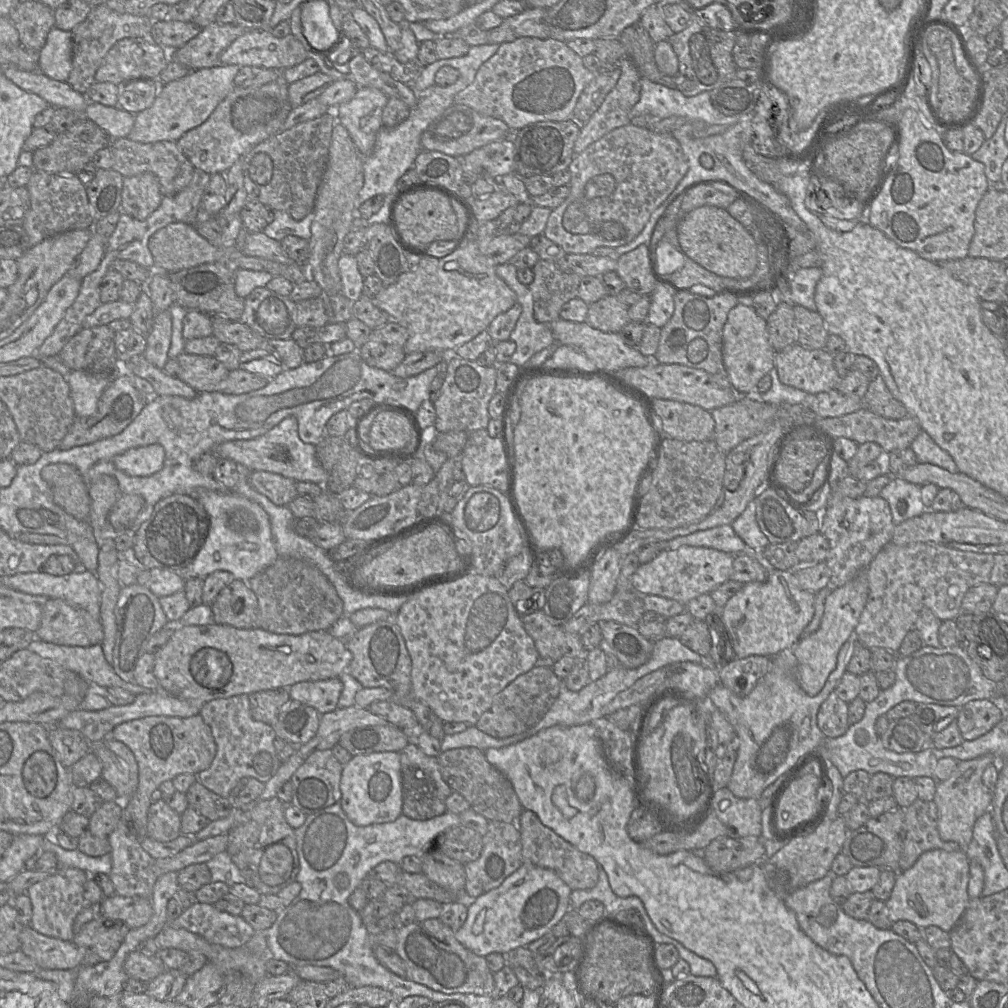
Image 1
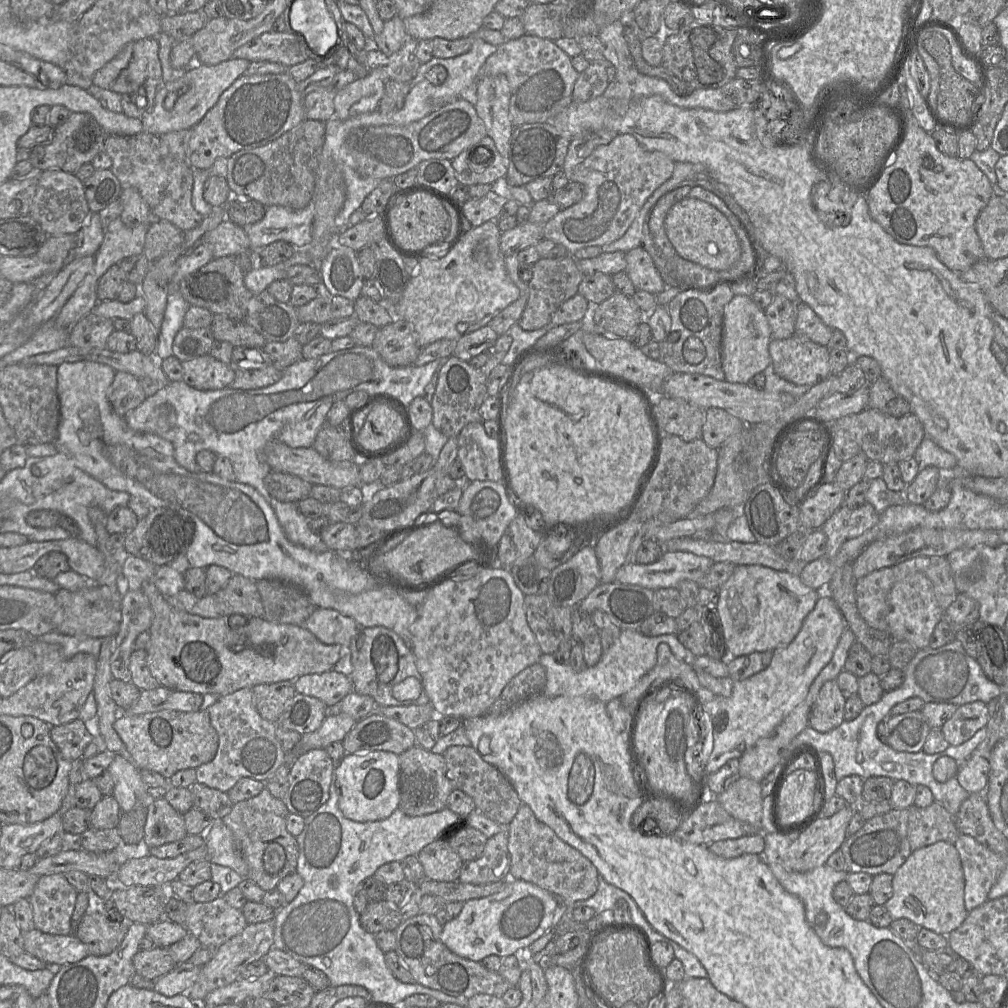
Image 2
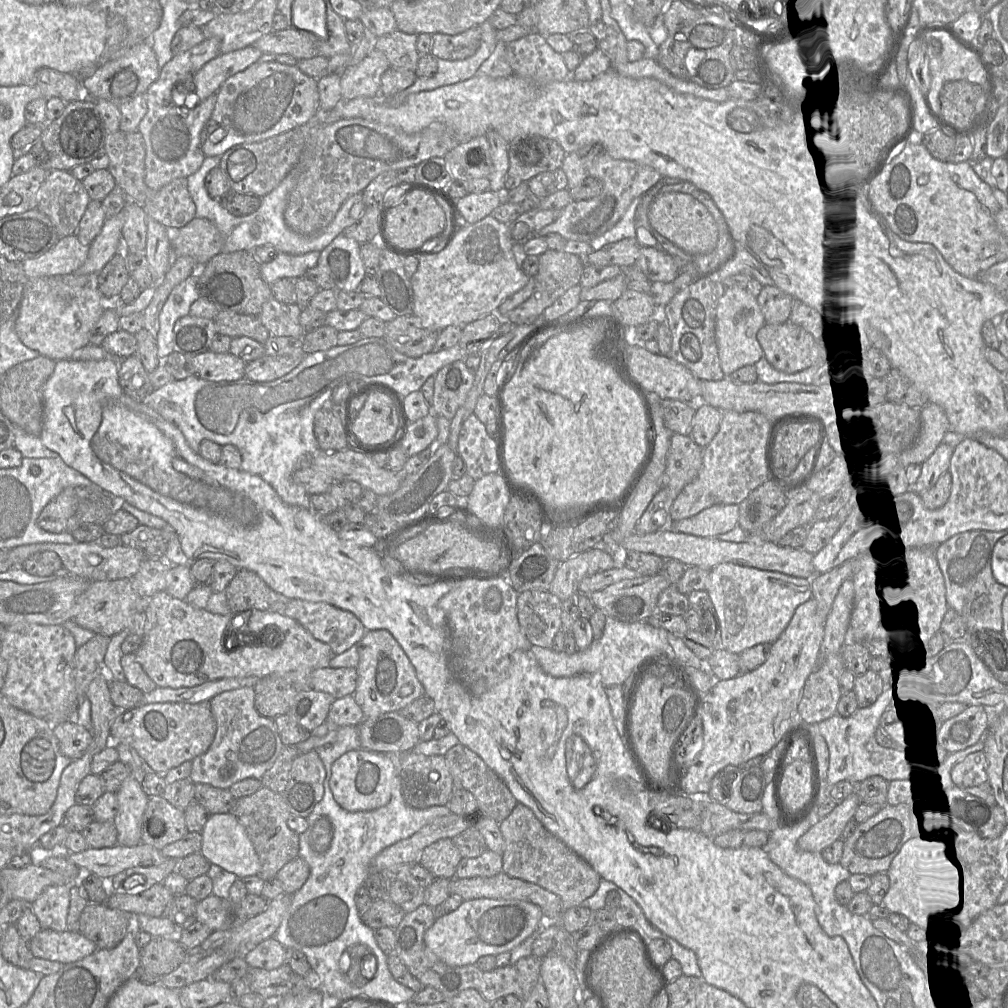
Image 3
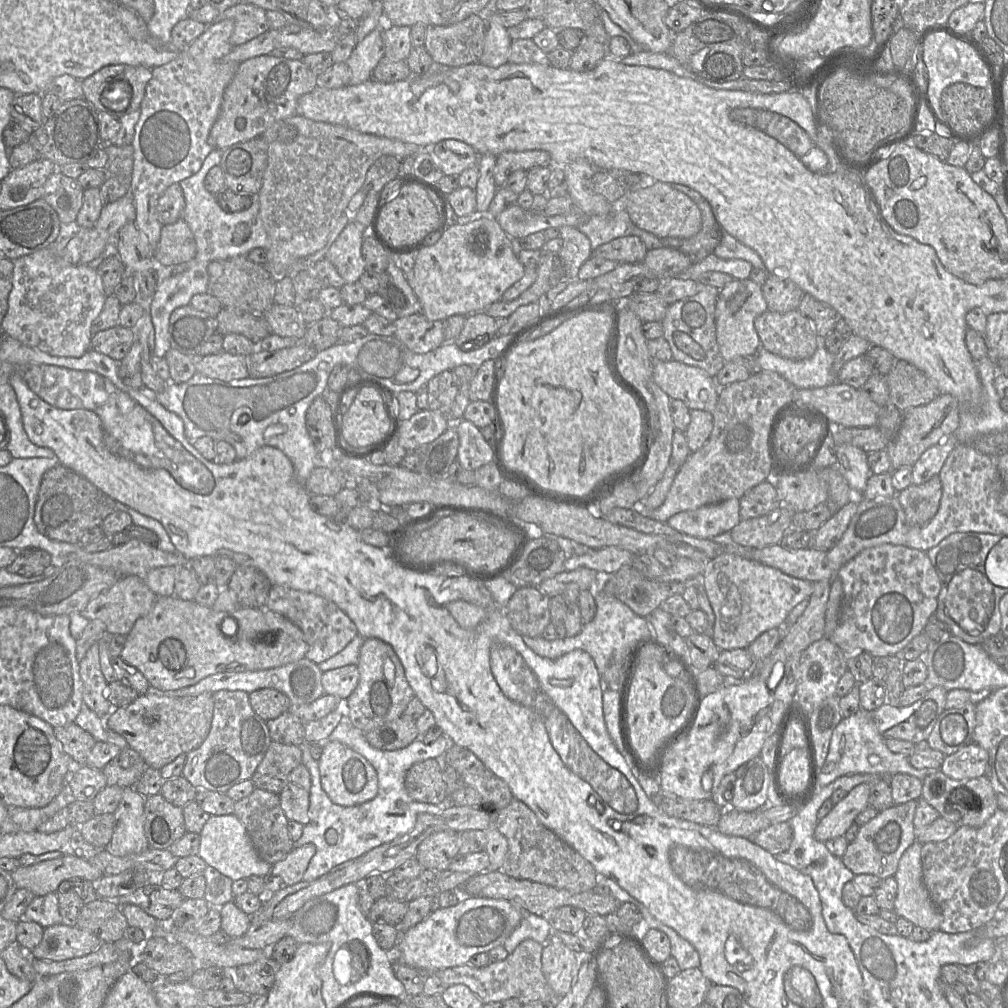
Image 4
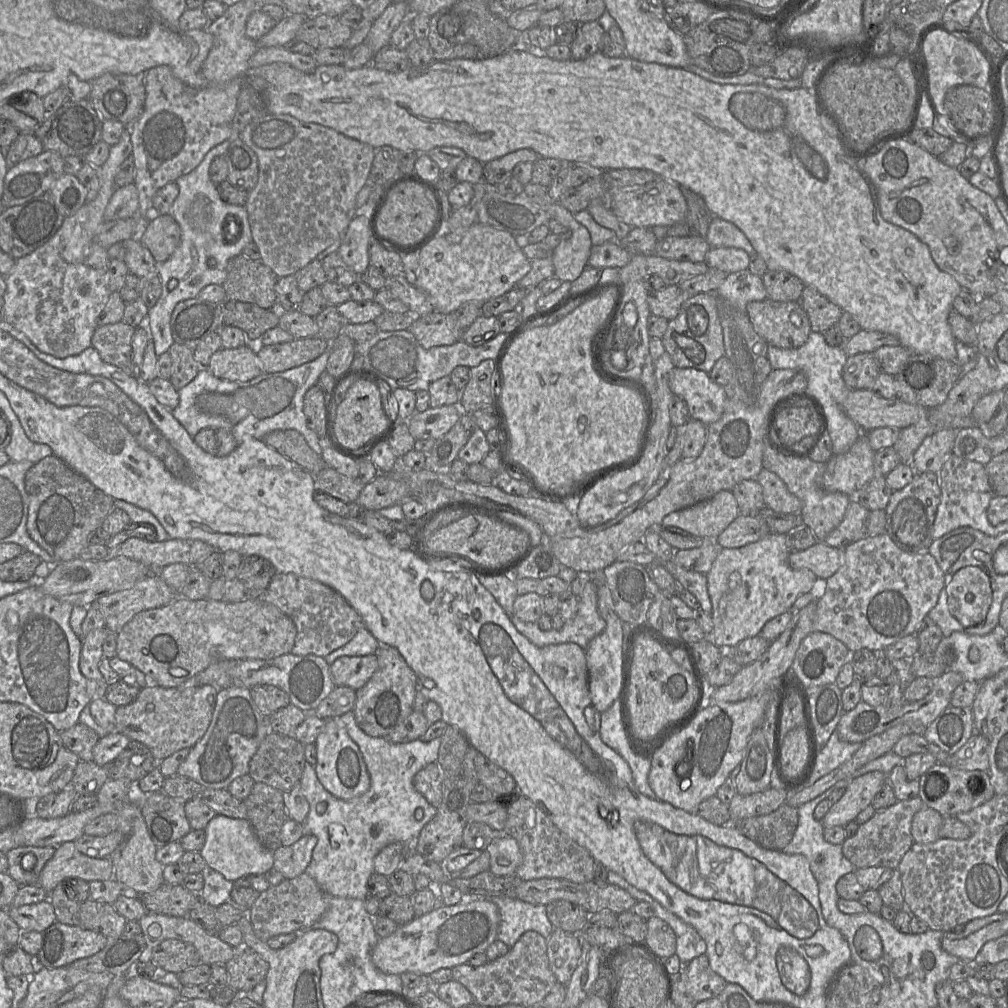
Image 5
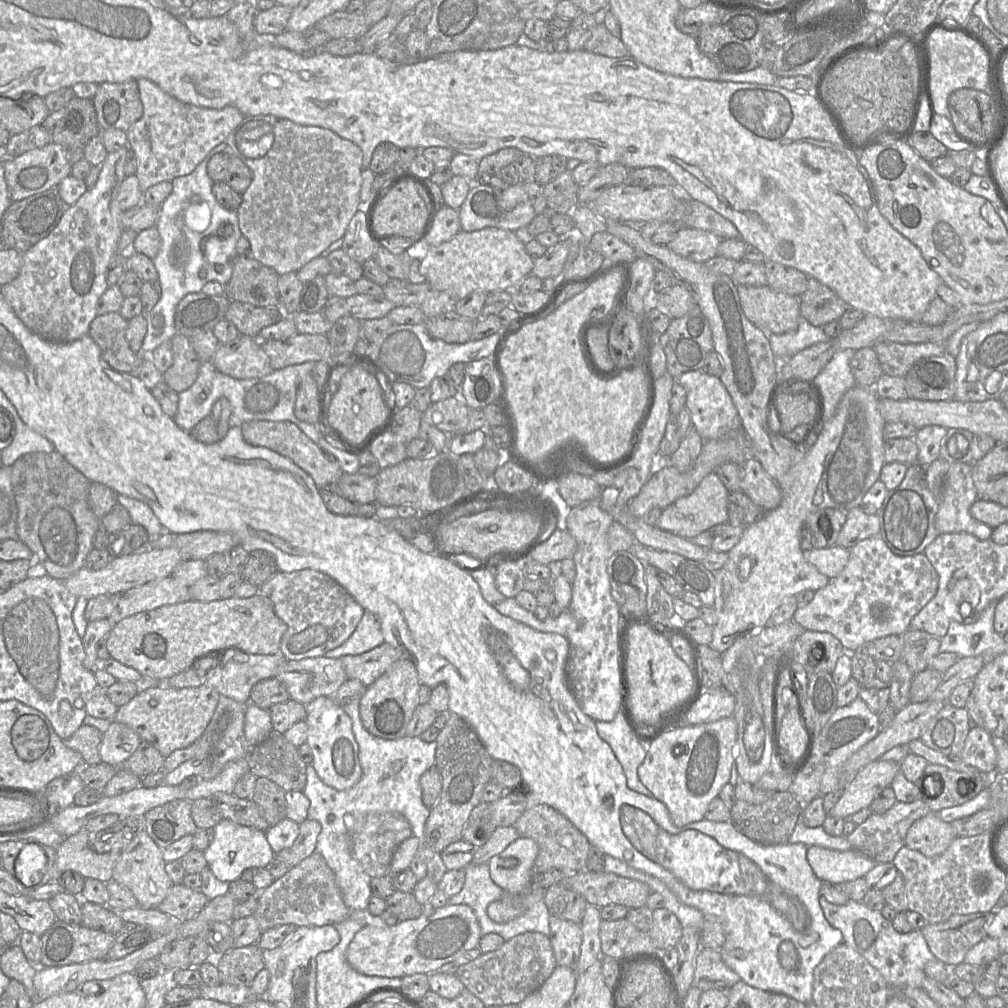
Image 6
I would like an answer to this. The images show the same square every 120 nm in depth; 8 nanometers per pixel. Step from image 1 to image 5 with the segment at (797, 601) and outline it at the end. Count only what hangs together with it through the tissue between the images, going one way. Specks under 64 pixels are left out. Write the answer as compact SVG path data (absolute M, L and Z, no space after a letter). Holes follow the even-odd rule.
M769 533L761 540L748 544L740 548L721 548L717 558L715 559L710 571L706 574L707 577L707 589L712 603L712 619L713 630L710 636L708 636L712 642L723 650L733 649L742 640L757 636L761 633L764 625L772 618L792 609L792 606L796 599L801 595L808 592L816 592L821 584L824 584L825 580L820 580L812 571L808 569L793 569L789 565L789 555L792 552L790 549L790 538L788 534Z

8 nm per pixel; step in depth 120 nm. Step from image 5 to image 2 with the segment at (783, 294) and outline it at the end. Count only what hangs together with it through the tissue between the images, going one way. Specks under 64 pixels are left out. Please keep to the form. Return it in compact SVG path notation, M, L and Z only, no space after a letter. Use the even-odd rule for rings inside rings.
M775 294L771 304L764 310L772 339L787 339L796 334L796 303Z

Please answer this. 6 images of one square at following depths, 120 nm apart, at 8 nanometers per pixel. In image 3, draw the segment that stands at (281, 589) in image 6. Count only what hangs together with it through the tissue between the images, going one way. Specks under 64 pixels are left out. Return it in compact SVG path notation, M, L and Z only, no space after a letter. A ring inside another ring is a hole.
M290 599L282 613L300 623L311 635L340 655L356 645L367 630L350 612L326 602Z

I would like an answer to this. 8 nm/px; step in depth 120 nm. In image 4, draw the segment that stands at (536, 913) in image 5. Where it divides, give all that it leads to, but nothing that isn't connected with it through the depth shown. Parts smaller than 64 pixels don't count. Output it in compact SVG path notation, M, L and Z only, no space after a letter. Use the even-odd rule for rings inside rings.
M523 912L519 925L505 940L503 945L508 954L510 954L526 939L532 939L541 944L545 944L551 934L551 927L544 917Z

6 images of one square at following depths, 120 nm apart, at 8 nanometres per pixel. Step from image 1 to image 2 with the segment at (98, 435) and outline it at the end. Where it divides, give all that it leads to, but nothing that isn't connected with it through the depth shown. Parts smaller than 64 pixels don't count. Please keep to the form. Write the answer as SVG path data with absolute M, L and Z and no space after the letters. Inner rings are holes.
M116 372L108 390L108 399L117 415L125 417L139 407L146 398L140 379L127 372Z

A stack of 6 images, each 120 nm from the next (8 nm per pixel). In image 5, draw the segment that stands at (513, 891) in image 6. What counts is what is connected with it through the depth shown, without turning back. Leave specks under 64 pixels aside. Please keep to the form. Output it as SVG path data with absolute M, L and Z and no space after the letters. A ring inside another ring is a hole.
M503 833L495 837L488 848L489 871L496 876L514 875L522 862L522 853L517 841Z

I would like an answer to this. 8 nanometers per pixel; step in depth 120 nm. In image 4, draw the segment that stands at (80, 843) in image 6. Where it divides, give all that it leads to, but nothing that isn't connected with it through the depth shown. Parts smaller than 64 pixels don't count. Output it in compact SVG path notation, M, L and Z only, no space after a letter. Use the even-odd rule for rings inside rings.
M65 852L57 859L31 866L21 866L11 874L18 889L26 889L32 892L35 897L55 893L64 881L98 882L103 877L102 872L88 860L71 852Z

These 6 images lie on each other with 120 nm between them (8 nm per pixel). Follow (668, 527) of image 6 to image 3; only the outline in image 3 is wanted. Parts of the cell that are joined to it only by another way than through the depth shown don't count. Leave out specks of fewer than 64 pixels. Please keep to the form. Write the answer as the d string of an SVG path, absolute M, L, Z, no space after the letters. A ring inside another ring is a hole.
M736 504L713 505L694 516L674 522L673 529L701 537L717 536L739 525L739 511Z

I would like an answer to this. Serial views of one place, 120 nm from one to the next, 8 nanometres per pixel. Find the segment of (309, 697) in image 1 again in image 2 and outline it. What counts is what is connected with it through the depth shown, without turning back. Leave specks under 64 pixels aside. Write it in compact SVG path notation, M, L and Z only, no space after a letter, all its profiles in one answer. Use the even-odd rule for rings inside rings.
M333 669L303 675L294 680L293 684L297 693L317 698L327 707L340 702L353 690L350 677Z

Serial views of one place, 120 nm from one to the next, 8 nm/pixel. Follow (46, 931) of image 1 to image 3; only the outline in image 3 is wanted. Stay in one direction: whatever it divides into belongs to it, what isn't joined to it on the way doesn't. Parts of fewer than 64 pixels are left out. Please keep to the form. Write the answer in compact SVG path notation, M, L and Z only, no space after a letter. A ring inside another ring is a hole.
M70 885L47 887L30 906L42 930L67 931Z

